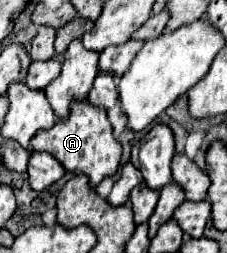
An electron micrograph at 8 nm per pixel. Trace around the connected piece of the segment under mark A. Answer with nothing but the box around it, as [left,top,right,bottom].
[31,102,121,188]

